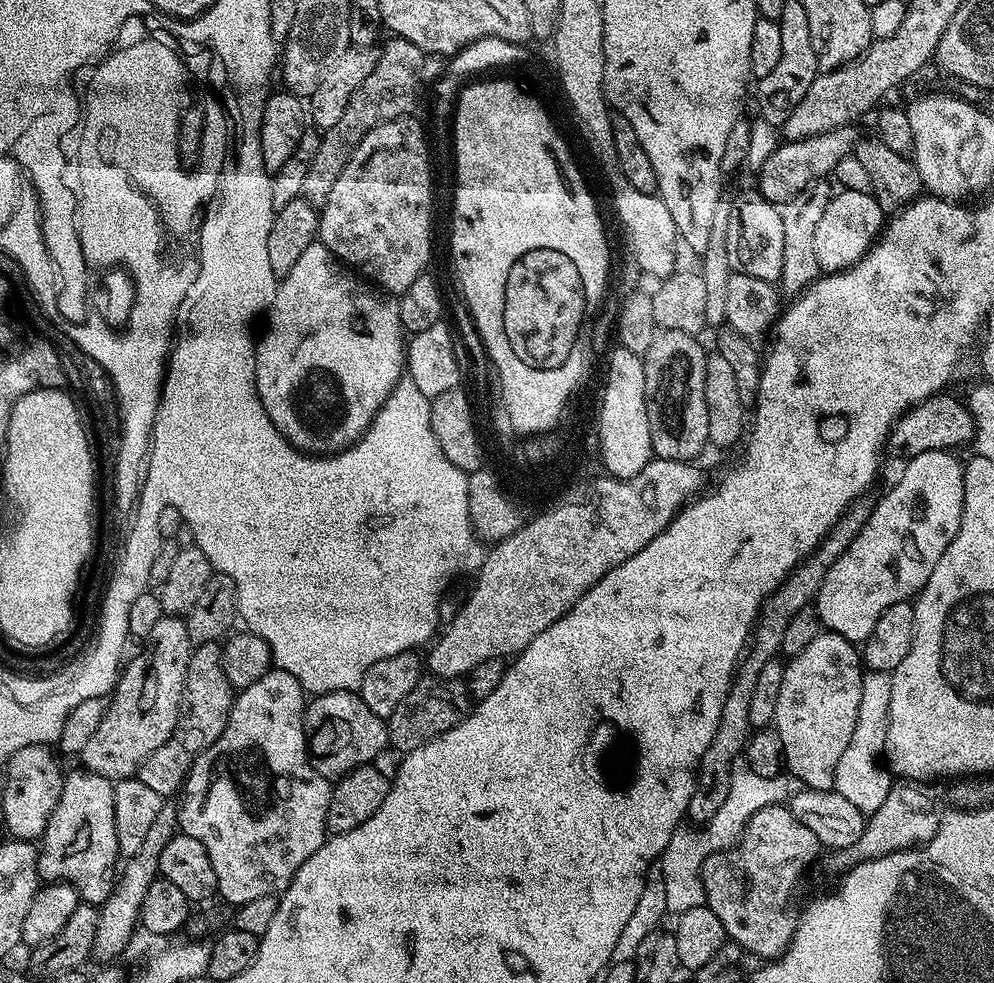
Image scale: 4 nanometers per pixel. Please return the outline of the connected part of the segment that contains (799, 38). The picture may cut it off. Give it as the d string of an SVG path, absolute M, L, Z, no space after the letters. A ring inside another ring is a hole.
M798 2L793 3L778 23L782 30L782 58L778 58L778 66L774 66L766 78L759 80L755 88L757 87L756 104L760 107L761 118L768 124L783 126L786 118L790 118L794 106L806 98L806 92L810 90L820 67L816 51L810 42L810 18L806 9Z

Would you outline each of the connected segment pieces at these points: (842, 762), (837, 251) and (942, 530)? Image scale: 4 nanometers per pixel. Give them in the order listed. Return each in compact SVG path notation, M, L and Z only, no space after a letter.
M864 672L862 682L862 702L858 706L858 722L854 726L854 734L850 737L850 746L838 758L838 766L834 773L834 791L842 794L858 810L871 814L886 802L886 794L892 789L894 780L885 764L886 753L884 743L888 733L888 715L890 714L890 686L892 677L886 672Z
M837 191L826 206L826 212L819 219L818 227L814 231L814 251L821 273L842 272L851 264L858 263L876 243L885 224L885 209L881 208L871 191Z
M951 451L923 452L911 457L900 481L875 502L863 530L849 544L849 548L829 567L814 607L821 625L853 642L863 642L874 630L874 622L882 618L886 606L894 602L911 601L926 586L938 558L946 554L946 546L958 534L964 509L964 464L956 461Z

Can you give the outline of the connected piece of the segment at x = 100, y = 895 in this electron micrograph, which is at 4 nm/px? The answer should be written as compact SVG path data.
M79 771L65 775L58 806L54 806L54 814L39 841L40 878L74 886L83 903L102 906L117 883L118 861L122 856L115 832L114 784L104 776Z

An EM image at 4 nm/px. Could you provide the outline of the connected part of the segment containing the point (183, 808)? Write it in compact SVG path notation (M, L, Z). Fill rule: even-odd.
M273 670L267 672L262 678L258 678L258 682L254 682L250 686L239 689L238 695L232 701L232 707L229 710L228 721L225 723L225 729L222 730L222 734L213 742L194 762L194 766L188 772L188 779L184 781L184 787L182 789L182 797L184 796L184 805L181 803L178 808L178 828L181 833L190 838L198 838L198 842L202 842L202 846L206 846L206 854L210 854L210 863L214 865L214 878L216 879L216 890L219 899L224 899L226 903L232 904L231 906L239 906L250 902L254 898L262 898L263 896L270 896L273 893L283 893L284 889L288 887L288 884L296 877L296 871L316 853L326 839L326 833L328 832L328 823L326 822L326 810L330 806L330 794L332 793L332 784L330 783L329 777L318 774L318 770L312 765L312 757L308 755L308 739L304 733L304 710L306 707L306 690L298 682L298 678L294 674L289 672L281 672L279 670Z

